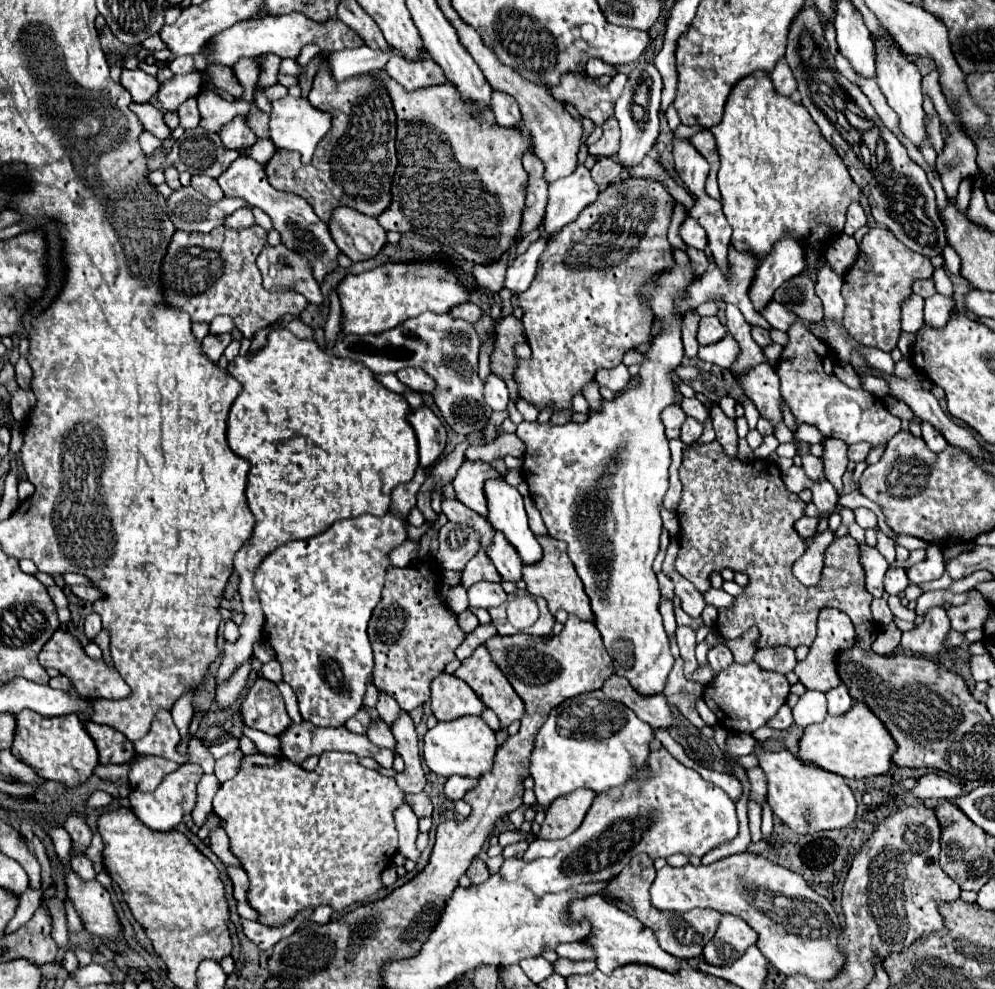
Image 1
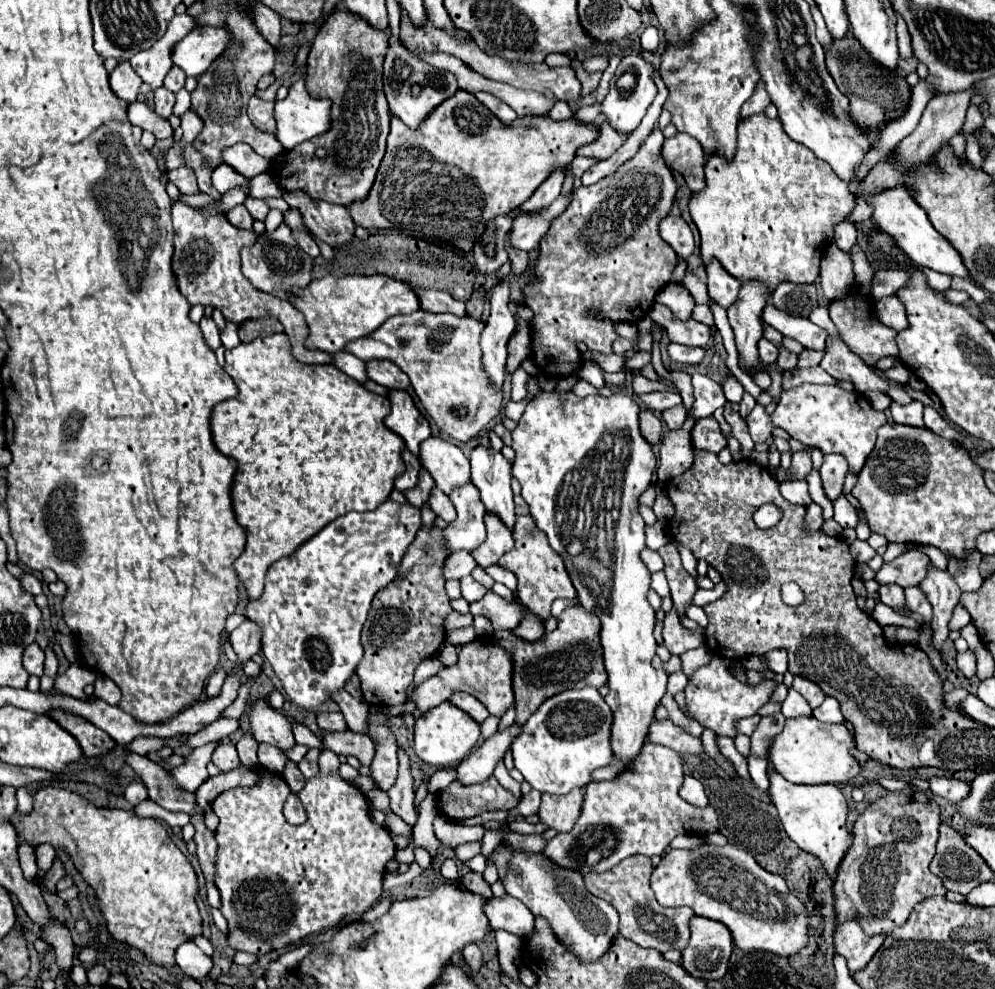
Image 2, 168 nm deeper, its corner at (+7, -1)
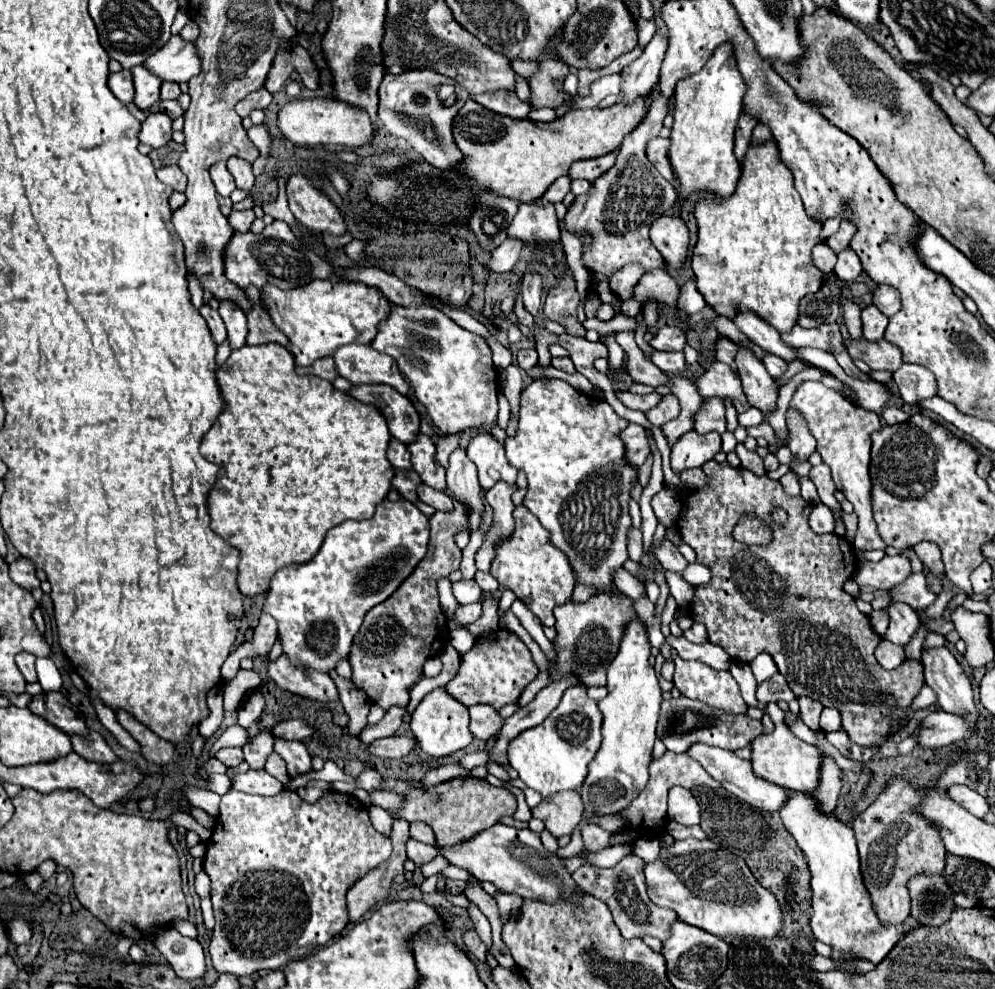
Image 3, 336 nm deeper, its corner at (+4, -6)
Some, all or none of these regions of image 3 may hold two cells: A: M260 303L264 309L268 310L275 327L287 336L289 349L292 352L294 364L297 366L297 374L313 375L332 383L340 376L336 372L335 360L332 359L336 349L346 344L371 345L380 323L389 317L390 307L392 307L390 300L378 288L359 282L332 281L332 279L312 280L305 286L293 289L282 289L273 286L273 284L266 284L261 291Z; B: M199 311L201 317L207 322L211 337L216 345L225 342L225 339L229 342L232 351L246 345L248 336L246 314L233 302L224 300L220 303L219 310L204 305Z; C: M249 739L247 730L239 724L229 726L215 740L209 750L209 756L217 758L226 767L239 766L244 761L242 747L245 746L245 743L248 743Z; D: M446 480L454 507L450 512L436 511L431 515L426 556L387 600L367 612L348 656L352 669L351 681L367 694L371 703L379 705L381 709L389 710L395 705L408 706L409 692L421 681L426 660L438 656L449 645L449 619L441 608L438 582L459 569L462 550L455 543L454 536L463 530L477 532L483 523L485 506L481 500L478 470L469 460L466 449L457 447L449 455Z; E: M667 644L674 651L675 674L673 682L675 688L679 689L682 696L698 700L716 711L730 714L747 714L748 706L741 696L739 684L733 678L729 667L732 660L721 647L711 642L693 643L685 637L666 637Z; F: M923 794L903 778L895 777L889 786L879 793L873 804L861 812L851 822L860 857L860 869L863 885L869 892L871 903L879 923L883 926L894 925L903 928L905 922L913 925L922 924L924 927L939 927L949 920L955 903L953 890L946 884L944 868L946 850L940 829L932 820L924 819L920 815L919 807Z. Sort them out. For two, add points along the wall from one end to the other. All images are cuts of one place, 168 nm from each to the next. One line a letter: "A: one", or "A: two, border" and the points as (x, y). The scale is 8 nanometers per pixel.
A: two, border (331, 357), (320, 357), (307, 366), (297, 366)
B: two, border (218, 310), (225, 327), (226, 338)
C: two, border (241, 747), (223, 747), (215, 756)
D: two, border (453, 499), (459, 500), (465, 506), (466, 529)
E: two, border (675, 654), (683, 659), (701, 661), (714, 669), (728, 670)
F: two, border (942, 876), (916, 875), (907, 884), (910, 900), (910, 919)

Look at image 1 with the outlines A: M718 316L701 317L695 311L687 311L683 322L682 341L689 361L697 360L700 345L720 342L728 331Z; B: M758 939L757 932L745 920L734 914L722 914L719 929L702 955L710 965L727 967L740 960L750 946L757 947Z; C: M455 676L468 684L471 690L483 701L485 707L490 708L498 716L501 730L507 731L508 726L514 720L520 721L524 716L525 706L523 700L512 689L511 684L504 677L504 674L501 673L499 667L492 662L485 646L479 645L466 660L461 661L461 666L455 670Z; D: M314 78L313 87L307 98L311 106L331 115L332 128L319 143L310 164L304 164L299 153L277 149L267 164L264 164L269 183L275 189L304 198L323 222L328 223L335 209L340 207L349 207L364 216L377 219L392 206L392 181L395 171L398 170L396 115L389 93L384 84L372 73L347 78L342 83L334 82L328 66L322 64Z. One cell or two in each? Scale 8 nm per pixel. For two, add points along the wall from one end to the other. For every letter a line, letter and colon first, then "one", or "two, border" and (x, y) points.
A: two, border (702, 317), (698, 322), (696, 331), (696, 339), (699, 345)
B: one
C: one
D: one

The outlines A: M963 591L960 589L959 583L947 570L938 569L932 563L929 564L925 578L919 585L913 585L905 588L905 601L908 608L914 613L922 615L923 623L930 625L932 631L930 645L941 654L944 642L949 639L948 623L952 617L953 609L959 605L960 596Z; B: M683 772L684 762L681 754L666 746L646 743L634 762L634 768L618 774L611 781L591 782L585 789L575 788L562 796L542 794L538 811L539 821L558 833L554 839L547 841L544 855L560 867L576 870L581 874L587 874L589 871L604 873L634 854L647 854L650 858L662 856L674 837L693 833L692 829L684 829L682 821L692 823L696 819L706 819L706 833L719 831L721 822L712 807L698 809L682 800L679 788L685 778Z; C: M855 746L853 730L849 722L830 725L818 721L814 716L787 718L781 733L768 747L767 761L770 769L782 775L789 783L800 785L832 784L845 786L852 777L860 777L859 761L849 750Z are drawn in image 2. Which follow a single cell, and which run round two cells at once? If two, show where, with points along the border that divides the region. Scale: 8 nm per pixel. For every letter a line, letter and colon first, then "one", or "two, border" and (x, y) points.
A: two, border (919, 585), (932, 607), (929, 624)
B: two, border (584, 789), (580, 814), (575, 823), (570, 830), (558, 834)
C: one

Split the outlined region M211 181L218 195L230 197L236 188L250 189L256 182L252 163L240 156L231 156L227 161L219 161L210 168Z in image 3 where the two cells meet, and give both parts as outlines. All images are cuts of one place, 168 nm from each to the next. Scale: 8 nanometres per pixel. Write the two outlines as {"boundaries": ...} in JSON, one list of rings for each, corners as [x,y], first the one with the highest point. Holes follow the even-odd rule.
{"boundaries":[[[[231,156],[226,161],[228,172],[231,172],[236,182],[236,188],[250,189],[256,182],[252,163],[243,160],[240,156]]],[[[219,161],[210,168],[211,181],[215,185],[218,195],[230,197],[236,190],[236,182],[231,172],[228,172],[226,161]]]]}

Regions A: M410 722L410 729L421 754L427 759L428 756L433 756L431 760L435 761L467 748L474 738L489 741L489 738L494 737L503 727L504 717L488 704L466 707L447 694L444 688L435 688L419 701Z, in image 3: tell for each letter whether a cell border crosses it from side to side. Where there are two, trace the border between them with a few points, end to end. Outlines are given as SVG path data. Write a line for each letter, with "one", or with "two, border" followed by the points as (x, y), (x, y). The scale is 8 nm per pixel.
A: two, border (468, 707), (468, 727), (474, 737)

